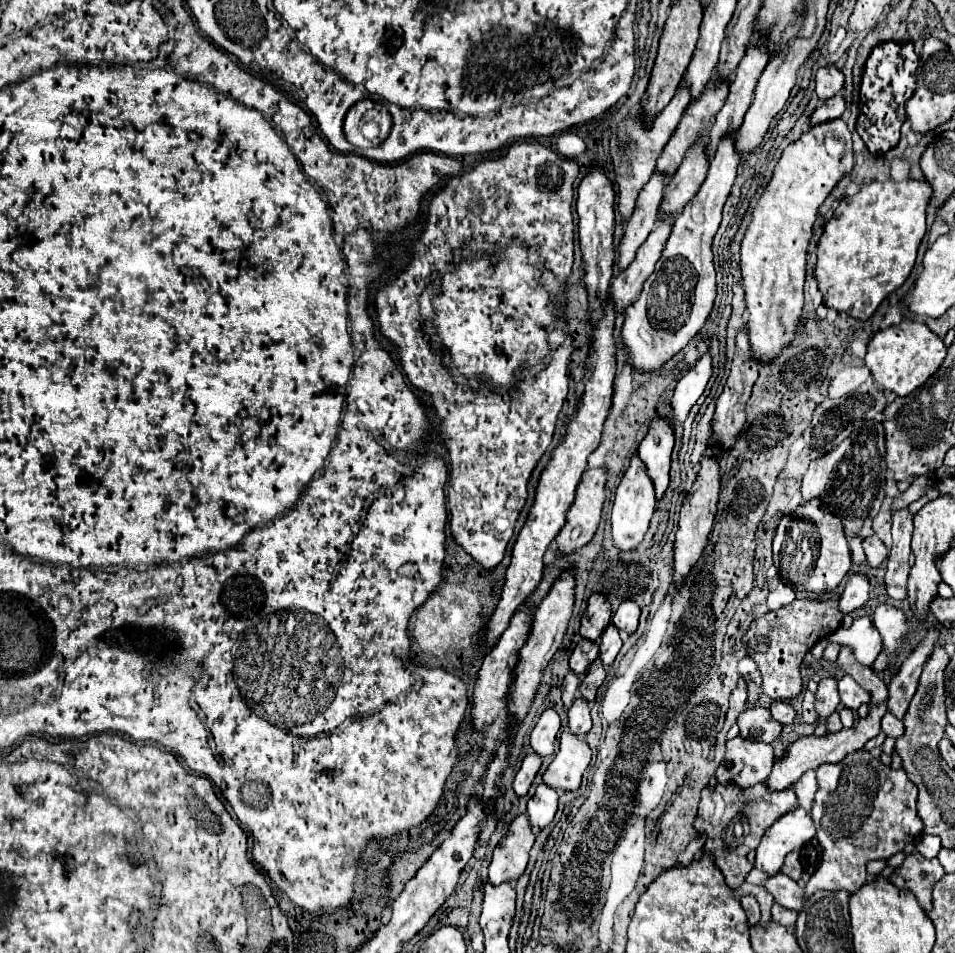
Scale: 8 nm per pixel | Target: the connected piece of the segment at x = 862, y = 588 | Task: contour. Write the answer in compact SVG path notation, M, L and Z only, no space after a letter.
M857 572L849 578L849 582L841 594L839 610L843 614L851 614L853 610L861 608L867 600L869 600L869 582L867 582L863 572Z

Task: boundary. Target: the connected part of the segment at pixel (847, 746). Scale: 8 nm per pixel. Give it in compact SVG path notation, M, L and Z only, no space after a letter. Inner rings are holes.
M877 704L877 706L871 706L871 708L869 708L869 716L867 716L867 718L859 720L859 722L857 722L853 728L849 728L849 730L841 730L841 732L837 732L837 734L825 734L825 736L821 736L821 738L817 738L817 736L799 738L797 742L793 742L793 744L787 748L787 754L785 754L781 760L775 762L773 772L771 772L769 778L767 778L767 786L769 786L771 790L785 790L785 788L793 786L793 784L801 778L801 774L805 774L807 770L811 770L811 768L817 770L817 766L831 764L831 762L833 762L833 764L835 764L835 762L841 762L847 754L851 754L851 752L855 752L855 750L861 750L867 740L871 740L873 736L879 734L879 720L883 718L885 712L887 712L887 704Z

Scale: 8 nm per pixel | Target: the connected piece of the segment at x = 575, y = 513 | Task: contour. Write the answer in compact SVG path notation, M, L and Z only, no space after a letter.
M607 466L583 472L583 478L577 486L575 502L567 512L567 522L555 538L559 552L569 554L593 538L605 502L605 482Z

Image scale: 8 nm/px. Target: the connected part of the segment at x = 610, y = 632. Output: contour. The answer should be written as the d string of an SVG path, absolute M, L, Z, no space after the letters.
M609 624L609 628L601 634L601 642L599 642L599 658L603 662L603 666L611 666L615 656L621 650L621 638L619 632L613 624Z

